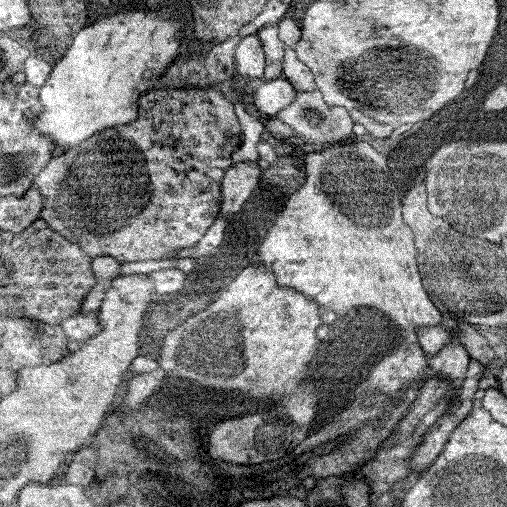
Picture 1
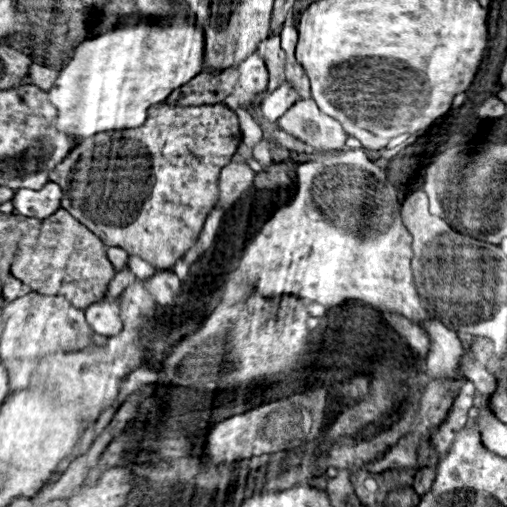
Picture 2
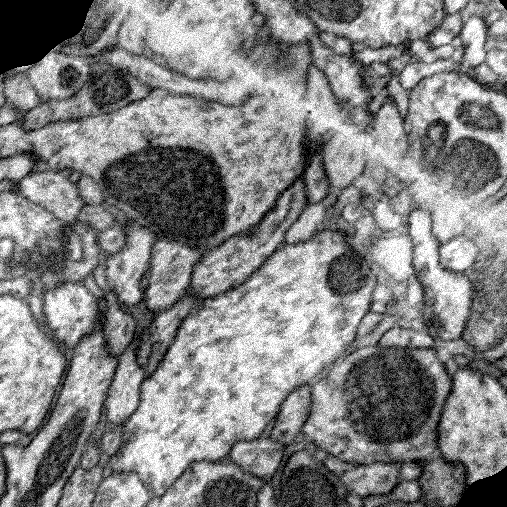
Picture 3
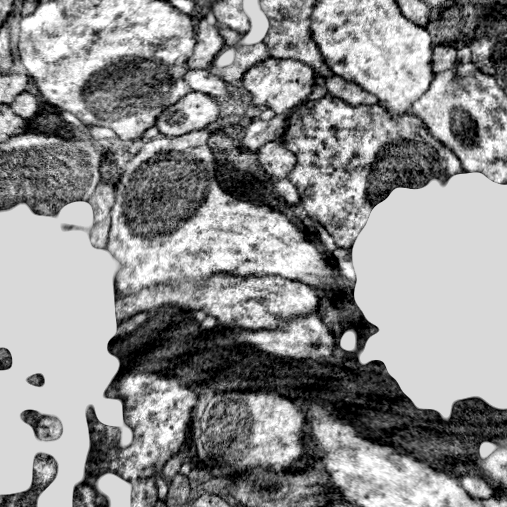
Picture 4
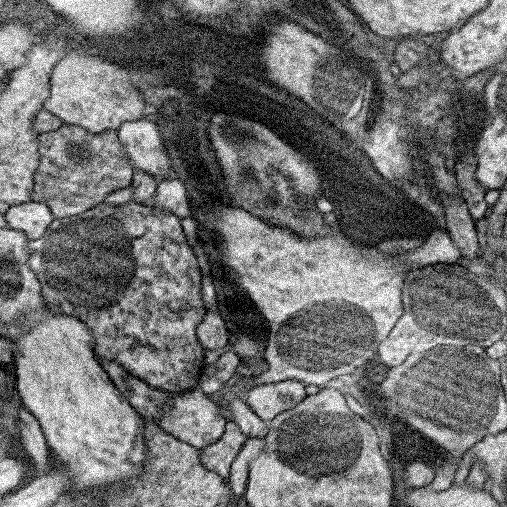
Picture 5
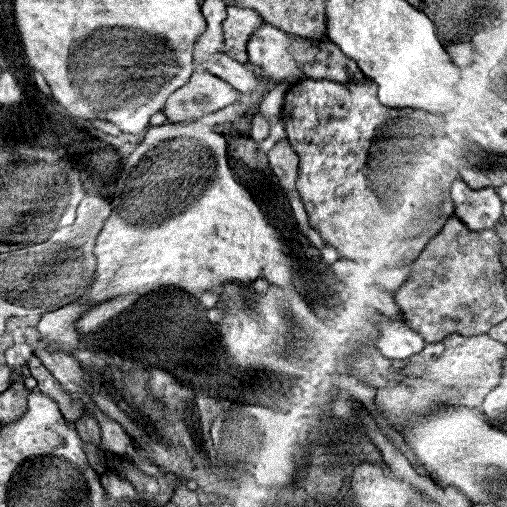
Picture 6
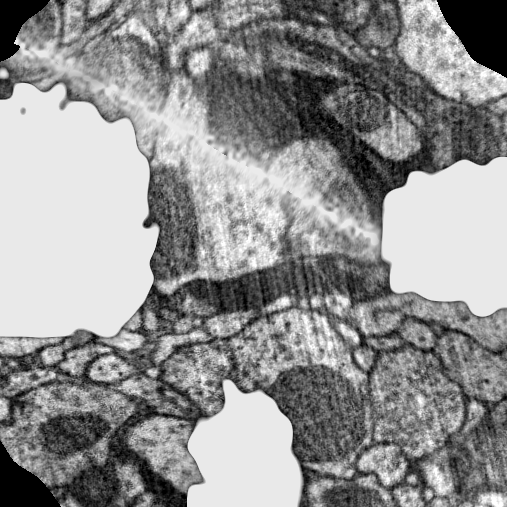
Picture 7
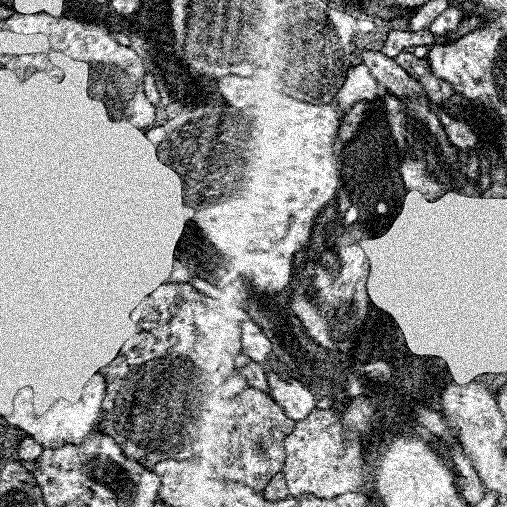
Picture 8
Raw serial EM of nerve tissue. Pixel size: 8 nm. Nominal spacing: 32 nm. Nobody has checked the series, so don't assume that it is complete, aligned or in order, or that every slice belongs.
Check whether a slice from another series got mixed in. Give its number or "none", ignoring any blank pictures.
3

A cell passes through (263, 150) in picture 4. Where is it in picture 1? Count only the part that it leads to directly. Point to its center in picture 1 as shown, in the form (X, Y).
(241, 180)

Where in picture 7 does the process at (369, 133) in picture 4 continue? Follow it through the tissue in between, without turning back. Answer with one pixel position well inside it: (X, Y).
(290, 377)

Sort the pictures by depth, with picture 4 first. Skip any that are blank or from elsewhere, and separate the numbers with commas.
4, 5, 8, 6, 2, 7, 1

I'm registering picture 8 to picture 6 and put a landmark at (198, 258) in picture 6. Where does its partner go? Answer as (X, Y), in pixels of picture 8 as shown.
(307, 185)

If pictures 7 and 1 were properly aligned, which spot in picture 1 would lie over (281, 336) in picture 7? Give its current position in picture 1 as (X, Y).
(184, 214)

